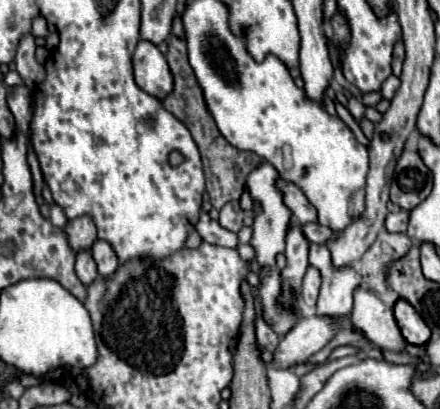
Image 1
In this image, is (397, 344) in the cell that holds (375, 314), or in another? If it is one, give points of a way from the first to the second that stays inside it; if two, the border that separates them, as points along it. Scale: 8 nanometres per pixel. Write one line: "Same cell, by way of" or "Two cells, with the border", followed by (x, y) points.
Same cell, by way of (385, 328)

